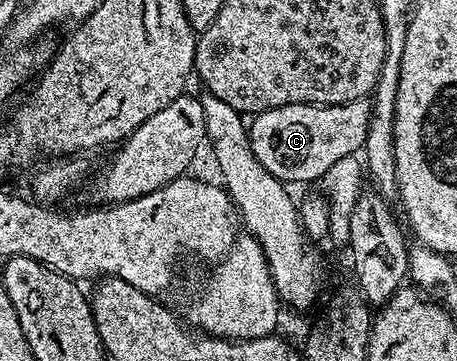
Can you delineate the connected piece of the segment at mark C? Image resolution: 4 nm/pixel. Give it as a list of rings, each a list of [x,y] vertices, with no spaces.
[[[369,98],[340,105],[297,103],[261,111],[249,120],[249,136],[253,153],[272,177],[286,185],[310,183],[349,155],[357,156],[365,148],[370,125]]]

